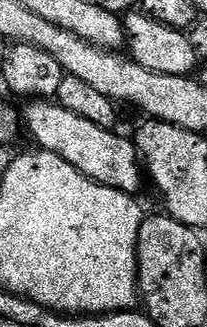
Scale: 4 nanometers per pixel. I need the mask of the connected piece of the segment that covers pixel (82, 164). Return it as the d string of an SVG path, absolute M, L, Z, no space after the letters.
M32 100L22 110L22 122L32 133L32 138L41 150L49 150L59 158L64 158L71 166L78 168L90 180L100 182L124 194L139 195L140 174L142 178L142 163L137 155L136 147L131 137L123 138L115 134L112 128L94 124L82 116L74 116L66 108L62 108L52 100Z

